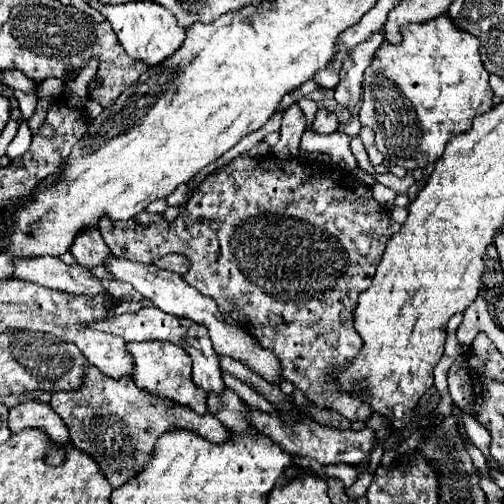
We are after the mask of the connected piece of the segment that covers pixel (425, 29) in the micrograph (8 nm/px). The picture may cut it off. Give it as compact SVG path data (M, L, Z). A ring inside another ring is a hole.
M447 12L439 20L427 20L427 24L407 24L403 28L403 40L399 44L383 42L375 60L363 74L363 100L359 108L359 120L375 132L379 152L389 164L403 166L405 170L425 168L437 162L447 142L471 128L477 114L489 112L495 106L493 90L489 86L489 72L483 68L479 56L479 40L451 24Z

